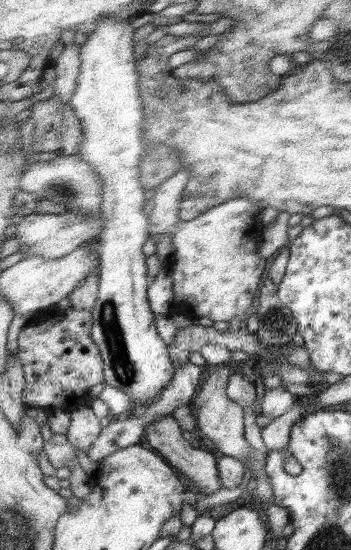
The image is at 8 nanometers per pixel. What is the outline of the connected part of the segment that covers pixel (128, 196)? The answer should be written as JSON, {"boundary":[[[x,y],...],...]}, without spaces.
{"boundary":[[[104,17],[99,20],[99,24],[96,30],[93,30],[91,35],[88,35],[87,40],[84,44],[81,44],[80,58],[81,58],[81,69],[77,78],[77,87],[74,95],[69,101],[70,108],[74,110],[80,126],[82,126],[82,141],[80,141],[80,146],[78,148],[76,156],[81,160],[84,160],[90,164],[90,168],[98,174],[100,182],[103,185],[103,191],[101,192],[103,196],[101,212],[104,217],[104,230],[101,234],[97,236],[98,244],[96,245],[96,254],[99,257],[99,289],[97,301],[95,302],[95,307],[93,311],[93,323],[91,326],[91,336],[94,338],[96,344],[99,345],[99,351],[104,357],[104,366],[106,368],[107,380],[104,383],[109,386],[114,386],[114,388],[119,388],[128,394],[130,397],[130,402],[132,406],[141,406],[145,404],[147,400],[153,402],[159,394],[163,392],[163,388],[167,386],[168,382],[172,380],[174,373],[173,360],[170,360],[168,356],[168,350],[166,350],[166,344],[164,344],[164,339],[160,336],[160,332],[156,332],[156,326],[154,326],[154,314],[152,314],[152,309],[150,304],[148,304],[148,298],[146,298],[146,288],[149,287],[150,278],[148,278],[148,268],[146,268],[146,255],[142,253],[142,247],[149,238],[148,227],[150,226],[149,217],[144,214],[144,199],[147,191],[141,183],[138,181],[138,164],[142,160],[142,154],[144,154],[144,146],[142,146],[142,120],[144,120],[144,112],[140,110],[142,108],[142,98],[138,96],[138,72],[134,70],[134,62],[136,62],[137,56],[134,54],[134,44],[132,44],[132,38],[134,38],[134,28],[132,24],[128,22],[128,19],[115,19],[114,17]]]}

